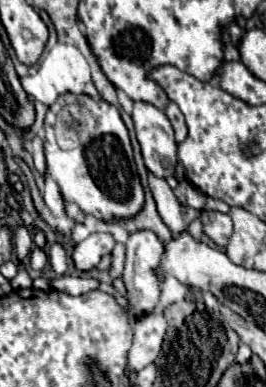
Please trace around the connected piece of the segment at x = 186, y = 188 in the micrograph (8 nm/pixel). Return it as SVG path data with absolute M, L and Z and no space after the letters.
M181 181L179 187L173 189L173 191L175 191L175 195L177 195L177 199L179 199L181 203L185 203L185 205L189 205L189 207L195 207L195 209L203 209L207 195L201 193L195 185L191 185L191 183L187 183L187 181Z

